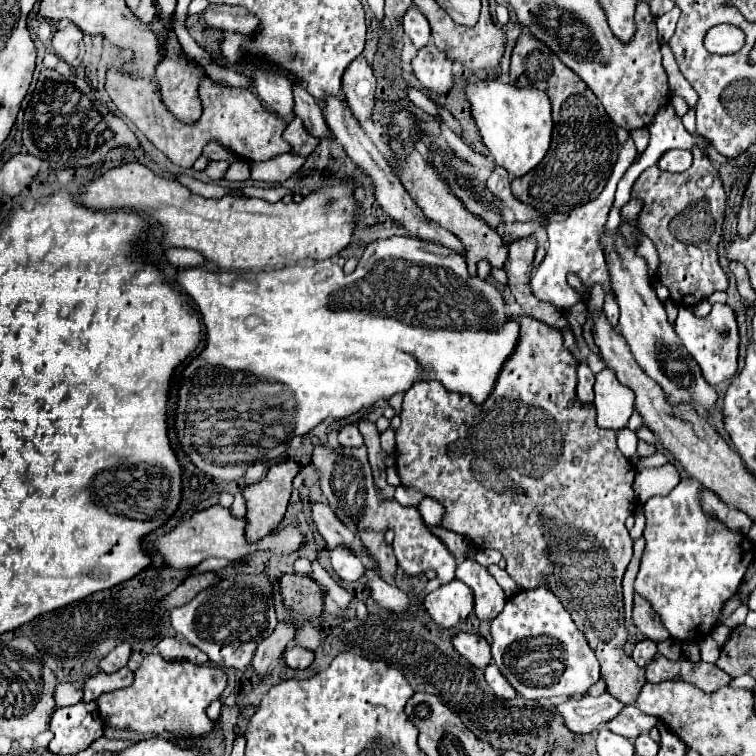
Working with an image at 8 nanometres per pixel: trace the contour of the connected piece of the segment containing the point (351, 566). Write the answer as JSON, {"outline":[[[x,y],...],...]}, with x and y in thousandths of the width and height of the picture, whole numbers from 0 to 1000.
{"outline":[[[443,722],[435,728],[435,735],[438,735],[438,749],[440,754],[454,765],[454,767],[462,767],[462,770],[470,770],[480,762],[480,743],[475,743],[475,738],[459,728],[459,722]]]}

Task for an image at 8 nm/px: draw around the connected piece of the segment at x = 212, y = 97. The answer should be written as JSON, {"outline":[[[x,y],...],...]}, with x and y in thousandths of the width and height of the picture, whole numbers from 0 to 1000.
{"outline":[[[152,87],[142,95],[139,116],[142,116],[142,124],[147,127],[147,132],[152,135],[152,140],[157,143],[157,148],[165,151],[216,204],[221,204],[226,214],[231,214],[242,222],[255,220],[255,214],[266,206],[266,198],[276,185],[287,185],[290,190],[303,196],[316,209],[332,212],[332,214],[356,212],[366,204],[382,201],[380,188],[372,183],[380,164],[369,153],[364,153],[364,159],[356,169],[353,153],[361,153],[361,151],[353,148],[345,140],[345,135],[327,116],[290,116],[276,103],[269,103],[269,108],[266,108],[269,153],[263,156],[263,161],[247,167],[247,164],[231,161],[231,156],[226,156],[221,143],[213,138],[213,130],[205,119],[202,106],[173,103],[155,93],[157,93],[157,87]]]}

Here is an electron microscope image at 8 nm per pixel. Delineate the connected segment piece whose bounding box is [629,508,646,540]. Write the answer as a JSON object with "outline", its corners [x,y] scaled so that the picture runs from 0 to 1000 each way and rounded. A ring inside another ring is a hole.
{"outline":[[[848,675],[839,681],[840,692],[839,696],[833,700],[832,705],[837,714],[841,714],[851,709],[851,701],[853,698],[854,687],[852,681],[852,676]]]}

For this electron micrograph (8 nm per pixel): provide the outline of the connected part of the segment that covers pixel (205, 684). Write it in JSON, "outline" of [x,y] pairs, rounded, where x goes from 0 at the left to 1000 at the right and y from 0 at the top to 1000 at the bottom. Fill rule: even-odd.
{"outline":[[[200,862],[192,868],[189,878],[176,889],[179,899],[173,907],[139,915],[128,923],[128,937],[131,947],[139,955],[142,963],[155,963],[155,966],[173,966],[184,971],[231,971],[237,979],[255,979],[255,976],[271,976],[274,971],[282,968],[282,952],[274,947],[274,937],[279,929],[290,926],[290,921],[298,913],[300,894],[298,886],[290,886],[290,881],[261,881],[247,873],[216,873],[210,862]]]}

